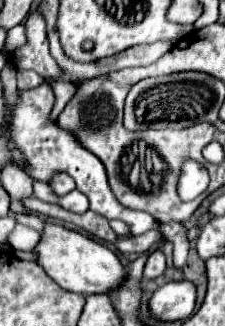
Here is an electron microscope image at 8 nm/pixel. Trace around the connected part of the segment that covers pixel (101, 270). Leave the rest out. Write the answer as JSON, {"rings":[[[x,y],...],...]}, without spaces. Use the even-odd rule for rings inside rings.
{"rings":[[[44,223],[44,229],[40,233],[40,243],[32,249],[36,255],[36,263],[64,289],[82,293],[82,295],[94,295],[94,293],[108,293],[112,291],[126,275],[126,269],[118,261],[116,253],[110,251],[106,245],[74,231],[66,229],[58,223]]]}

